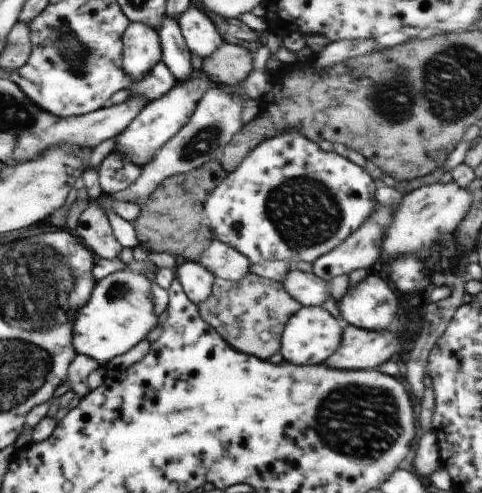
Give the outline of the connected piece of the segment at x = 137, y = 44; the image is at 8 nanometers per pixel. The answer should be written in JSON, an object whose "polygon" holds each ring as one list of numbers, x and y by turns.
{"polygon":[[129,21,121,36,121,67,133,81,140,80,160,61,158,33,140,21]]}

